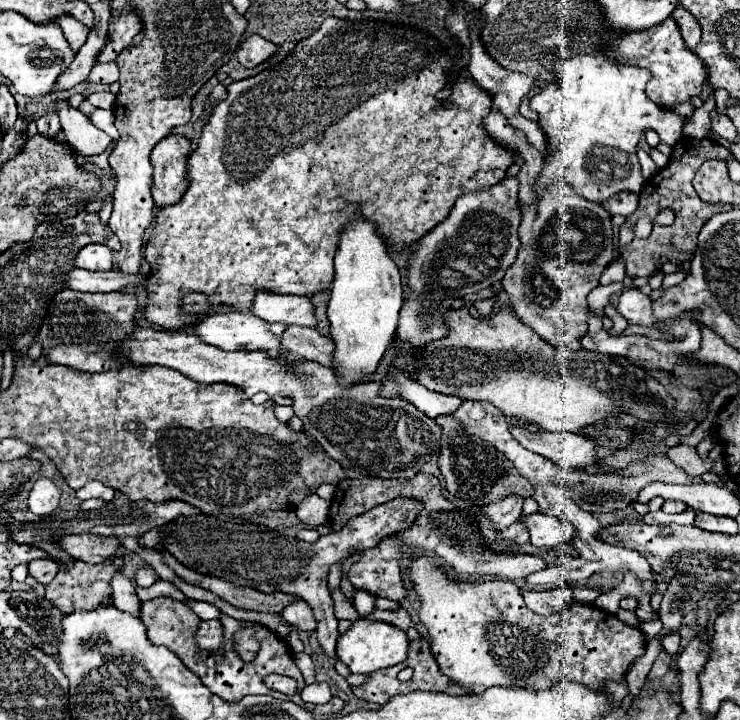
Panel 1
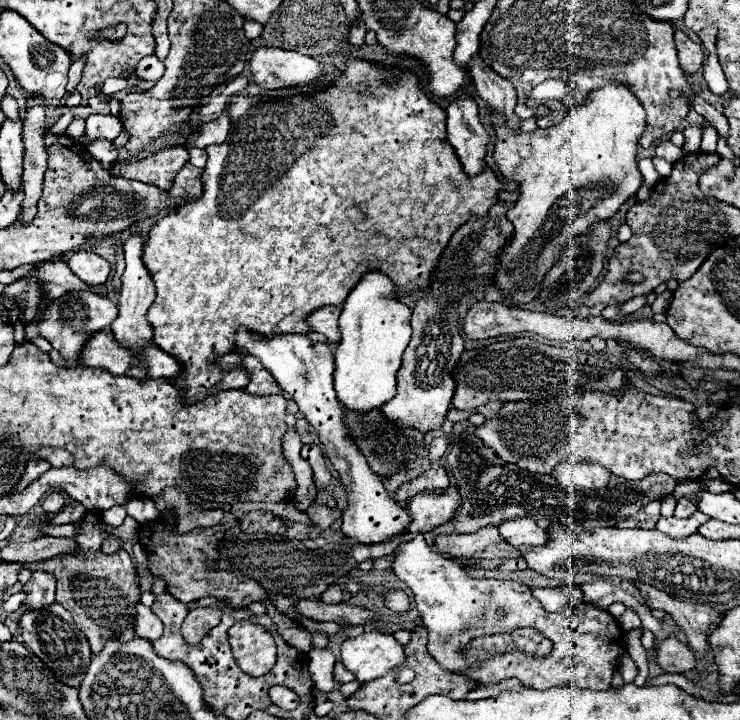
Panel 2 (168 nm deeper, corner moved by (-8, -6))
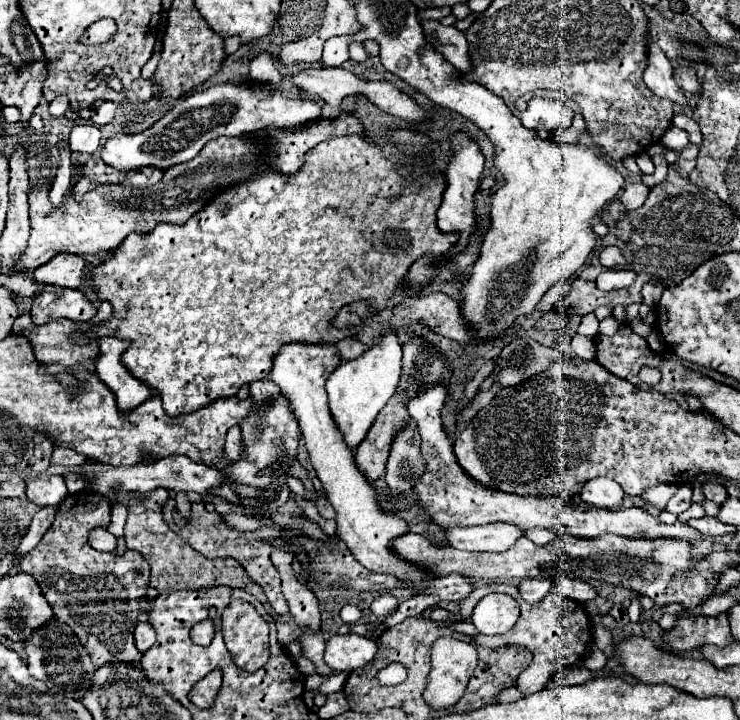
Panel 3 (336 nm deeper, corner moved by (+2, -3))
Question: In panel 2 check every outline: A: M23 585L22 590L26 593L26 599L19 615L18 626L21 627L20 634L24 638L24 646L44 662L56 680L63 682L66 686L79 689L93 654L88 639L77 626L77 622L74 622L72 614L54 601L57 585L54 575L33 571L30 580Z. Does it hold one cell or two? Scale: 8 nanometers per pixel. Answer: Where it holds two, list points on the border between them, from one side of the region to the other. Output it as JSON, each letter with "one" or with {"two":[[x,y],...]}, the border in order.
{"A":{"two":[[55,603],[39,609],[22,611]]}}

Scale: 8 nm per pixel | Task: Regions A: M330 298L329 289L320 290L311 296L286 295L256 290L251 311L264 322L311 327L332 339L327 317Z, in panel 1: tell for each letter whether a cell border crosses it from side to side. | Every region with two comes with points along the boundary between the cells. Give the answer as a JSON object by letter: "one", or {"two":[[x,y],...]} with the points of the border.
{"A":{"two":[[309,296],[312,311],[316,326]]}}

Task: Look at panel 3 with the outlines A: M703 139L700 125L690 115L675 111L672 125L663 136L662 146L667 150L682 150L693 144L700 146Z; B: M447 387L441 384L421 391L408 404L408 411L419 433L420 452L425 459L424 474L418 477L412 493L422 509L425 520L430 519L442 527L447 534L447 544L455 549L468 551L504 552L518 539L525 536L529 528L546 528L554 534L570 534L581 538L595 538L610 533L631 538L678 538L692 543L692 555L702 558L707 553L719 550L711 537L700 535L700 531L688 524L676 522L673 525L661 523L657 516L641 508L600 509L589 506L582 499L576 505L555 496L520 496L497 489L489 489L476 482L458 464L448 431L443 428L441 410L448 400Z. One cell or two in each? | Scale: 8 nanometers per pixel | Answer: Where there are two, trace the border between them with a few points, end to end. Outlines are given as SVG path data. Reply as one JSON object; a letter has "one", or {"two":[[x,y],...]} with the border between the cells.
{"A":{"two":[[672,125],[682,128],[689,135],[689,141],[692,144]]},"B":{"two":[[444,529],[454,526],[502,521],[512,522],[524,532]]}}

